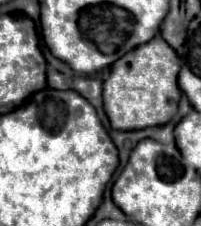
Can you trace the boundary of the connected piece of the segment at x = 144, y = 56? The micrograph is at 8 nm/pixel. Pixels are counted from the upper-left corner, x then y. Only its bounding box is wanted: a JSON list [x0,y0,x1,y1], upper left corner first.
[104,35,180,131]

